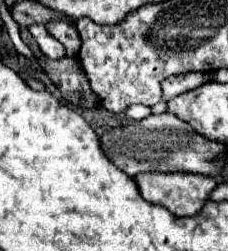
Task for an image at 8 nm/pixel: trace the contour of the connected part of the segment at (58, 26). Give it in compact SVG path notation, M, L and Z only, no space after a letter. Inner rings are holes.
M52 21L46 25L46 29L66 47L66 57L74 57L80 49L80 35L76 31L74 21Z

